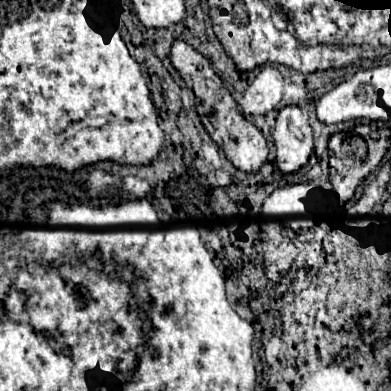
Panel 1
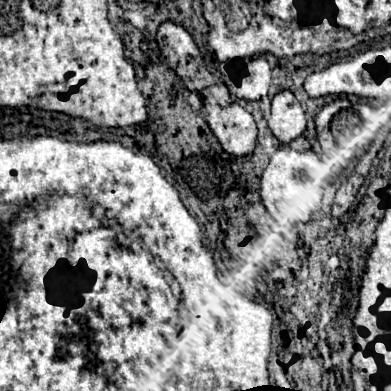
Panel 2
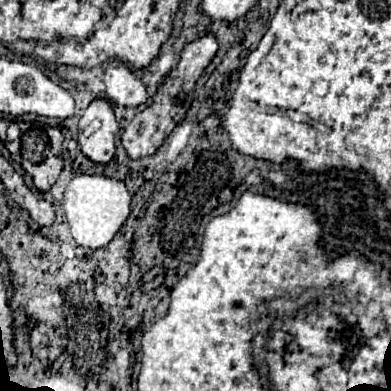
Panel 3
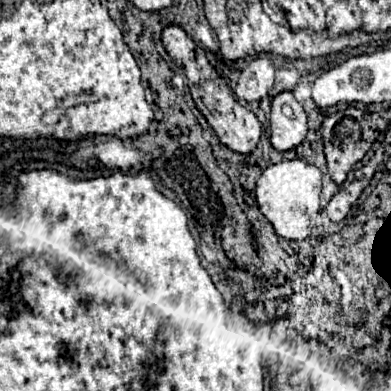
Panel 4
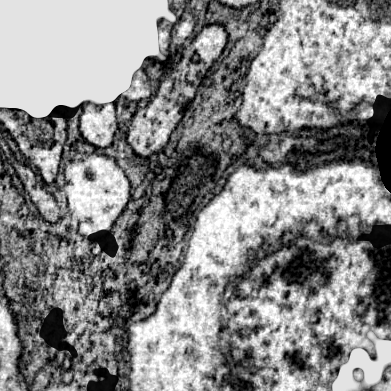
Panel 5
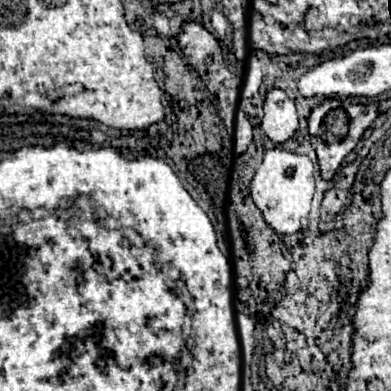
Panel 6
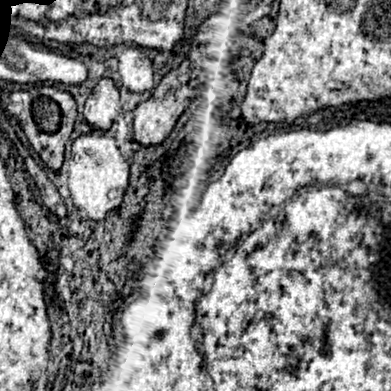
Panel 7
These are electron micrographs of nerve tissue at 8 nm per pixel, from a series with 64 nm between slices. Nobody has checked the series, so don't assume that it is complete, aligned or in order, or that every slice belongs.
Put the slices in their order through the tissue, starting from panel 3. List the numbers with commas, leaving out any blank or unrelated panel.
3, 1, 4, 5, 6, 2, 7

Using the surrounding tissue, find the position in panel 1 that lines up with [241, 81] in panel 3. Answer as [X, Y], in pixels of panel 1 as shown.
[149, 95]

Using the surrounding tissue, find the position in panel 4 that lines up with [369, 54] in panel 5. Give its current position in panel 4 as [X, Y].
[16, 52]

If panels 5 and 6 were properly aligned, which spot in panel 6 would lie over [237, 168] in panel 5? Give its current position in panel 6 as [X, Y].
[164, 169]

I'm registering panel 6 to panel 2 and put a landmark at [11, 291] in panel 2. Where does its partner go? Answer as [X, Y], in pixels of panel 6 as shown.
[20, 287]

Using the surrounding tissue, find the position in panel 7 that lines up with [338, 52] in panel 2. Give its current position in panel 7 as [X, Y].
[50, 43]

